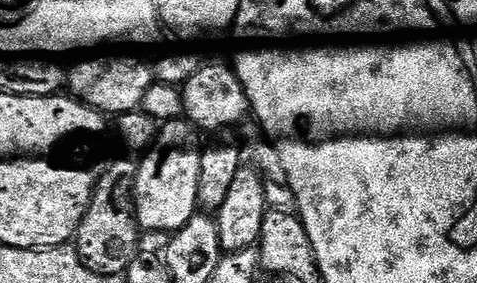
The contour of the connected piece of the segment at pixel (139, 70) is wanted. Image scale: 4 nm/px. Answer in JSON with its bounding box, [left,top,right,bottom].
[65,54,156,116]

